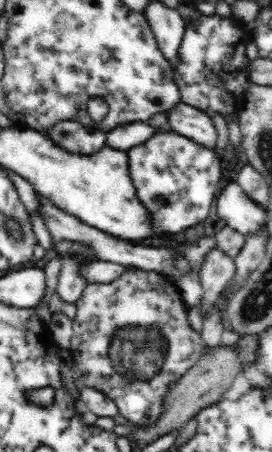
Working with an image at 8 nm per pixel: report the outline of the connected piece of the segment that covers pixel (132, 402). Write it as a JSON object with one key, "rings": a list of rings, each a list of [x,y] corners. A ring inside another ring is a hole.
{"rings":[[[133,267],[110,284],[87,285],[81,298],[73,306],[76,309],[76,315],[75,319],[72,320],[73,337],[71,338],[69,351],[77,384],[81,387],[94,388],[94,390],[105,394],[105,397],[112,399],[116,403],[121,416],[124,416],[134,426],[141,428],[152,425],[160,417],[161,411],[163,411],[163,404],[165,404],[165,396],[169,392],[169,385],[179,380],[192,366],[196,365],[196,362],[201,358],[201,345],[205,345],[201,334],[195,332],[188,322],[187,313],[189,308],[185,305],[185,301],[183,301],[183,297],[181,297],[181,293],[179,293],[174,281],[160,273]]]}

